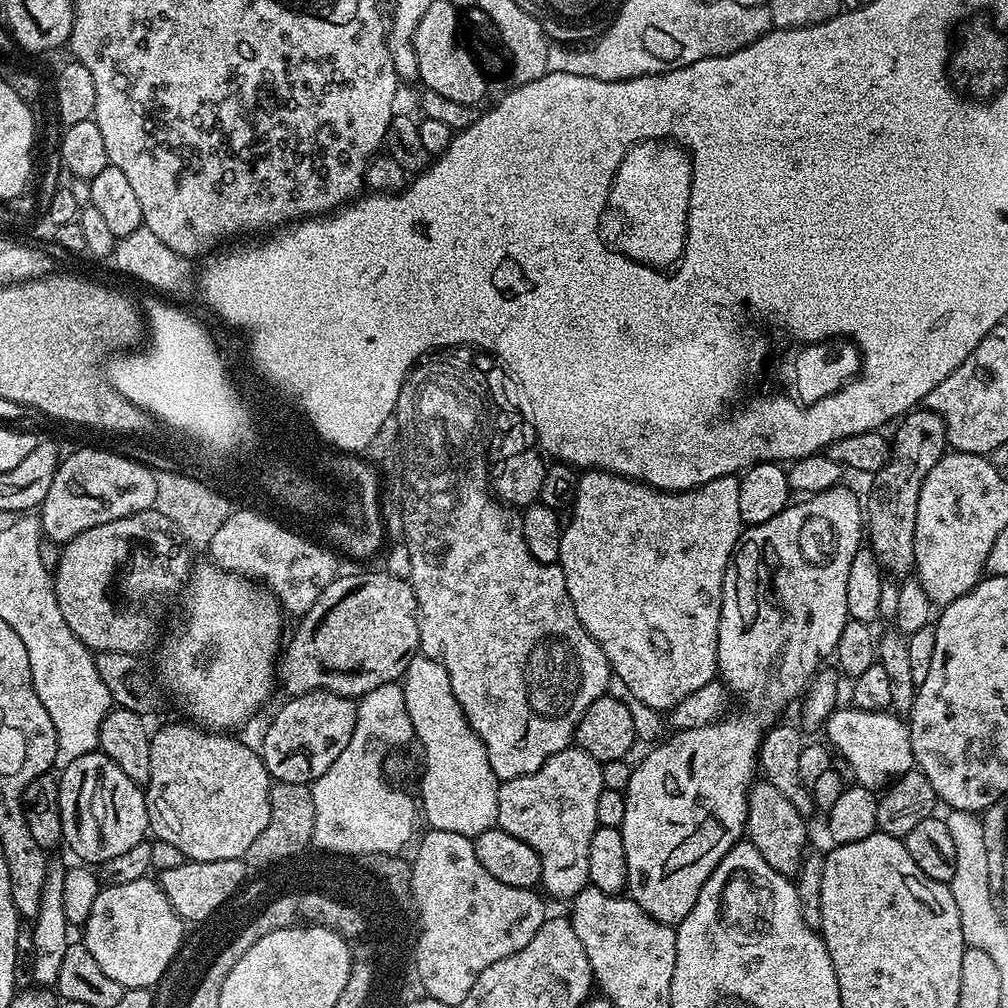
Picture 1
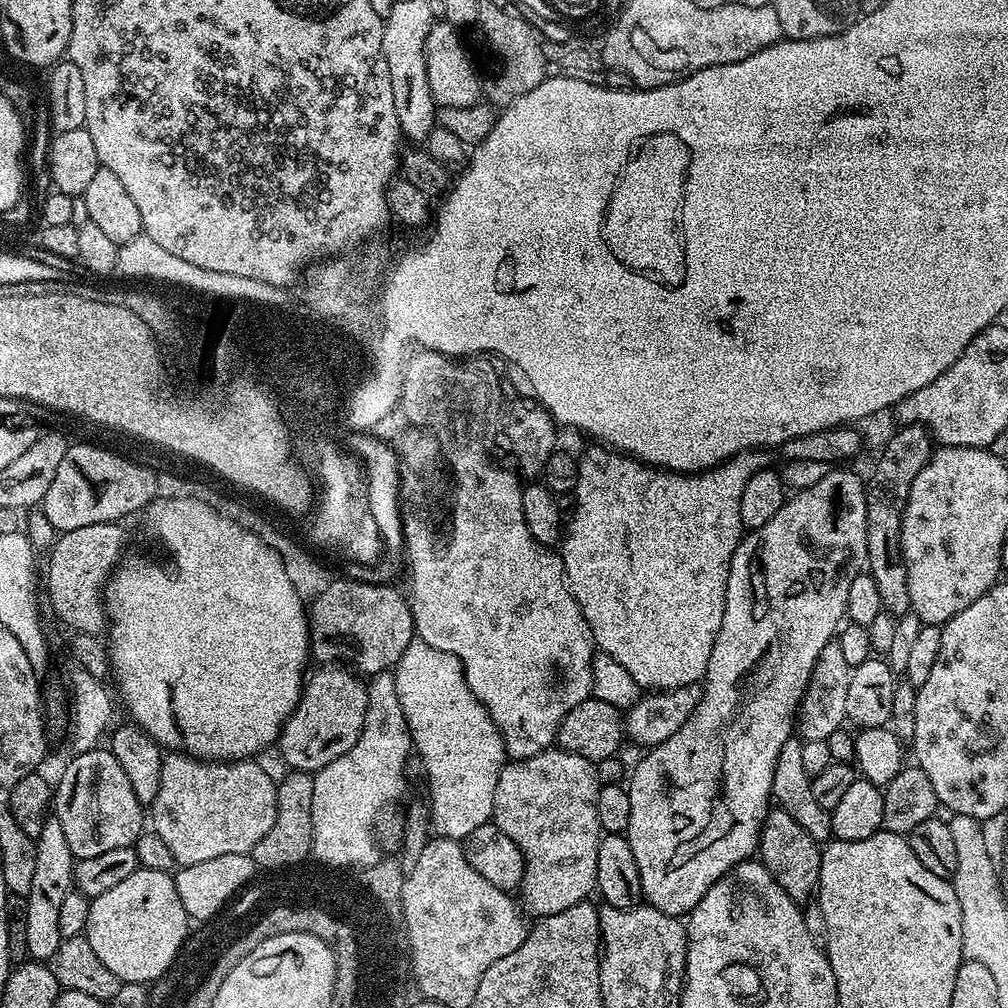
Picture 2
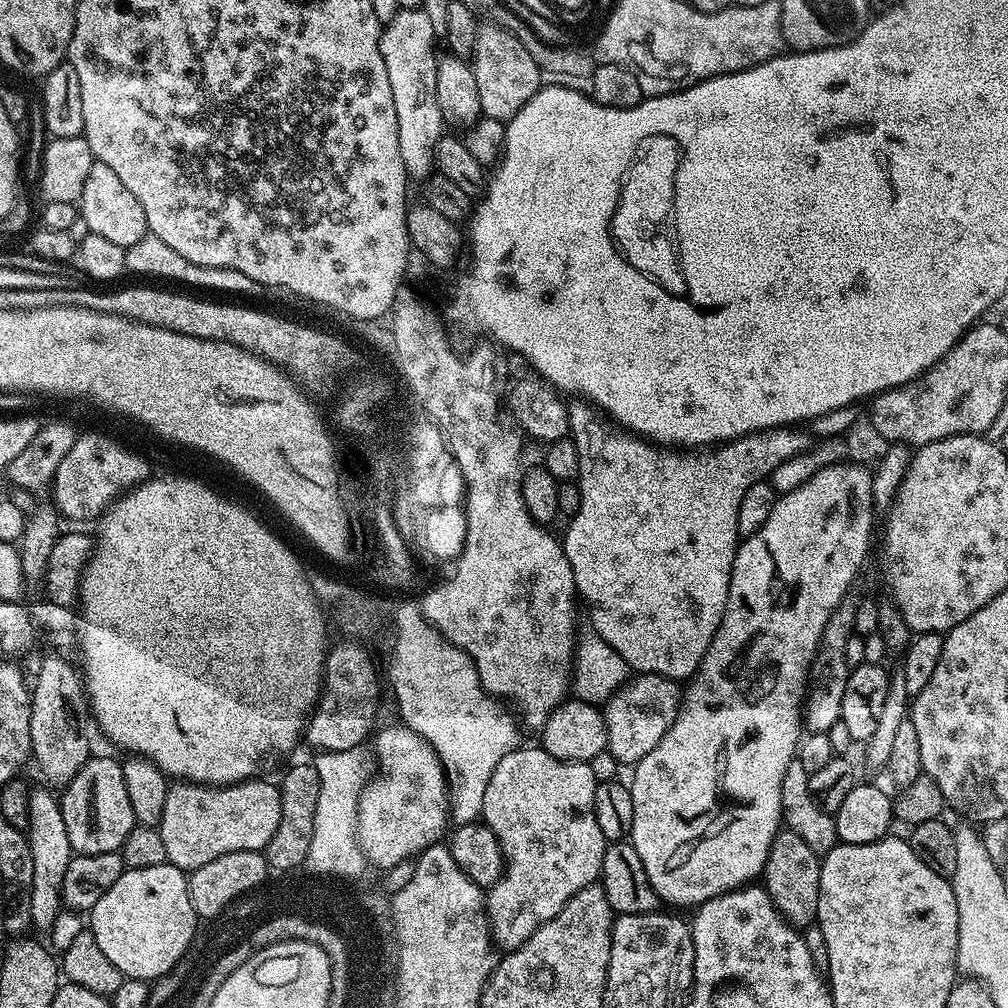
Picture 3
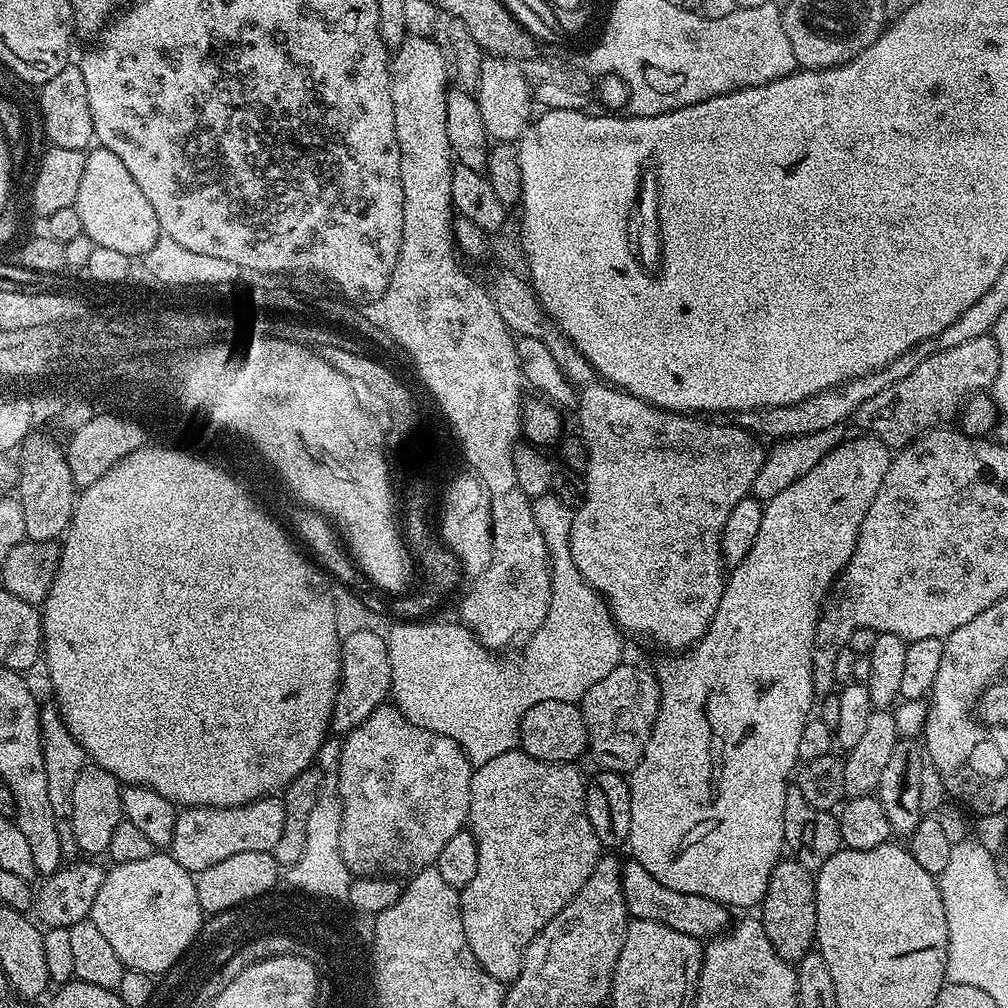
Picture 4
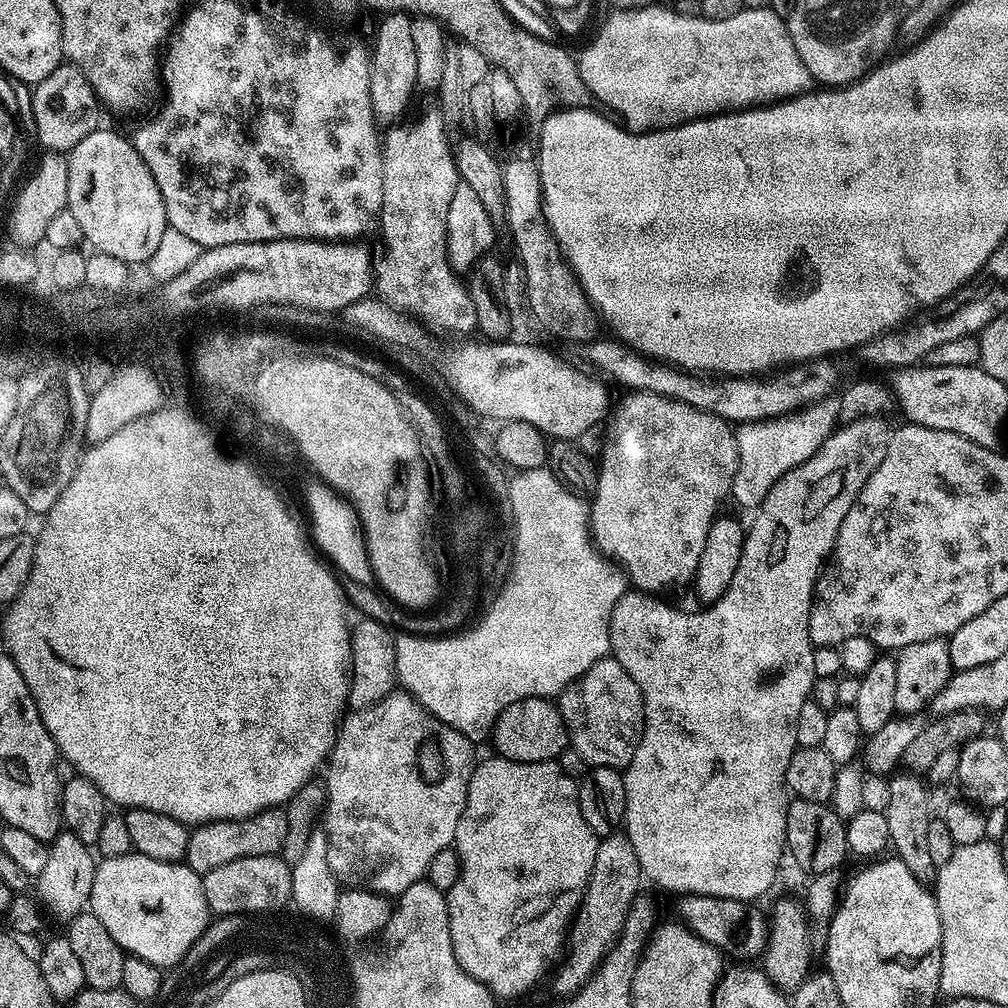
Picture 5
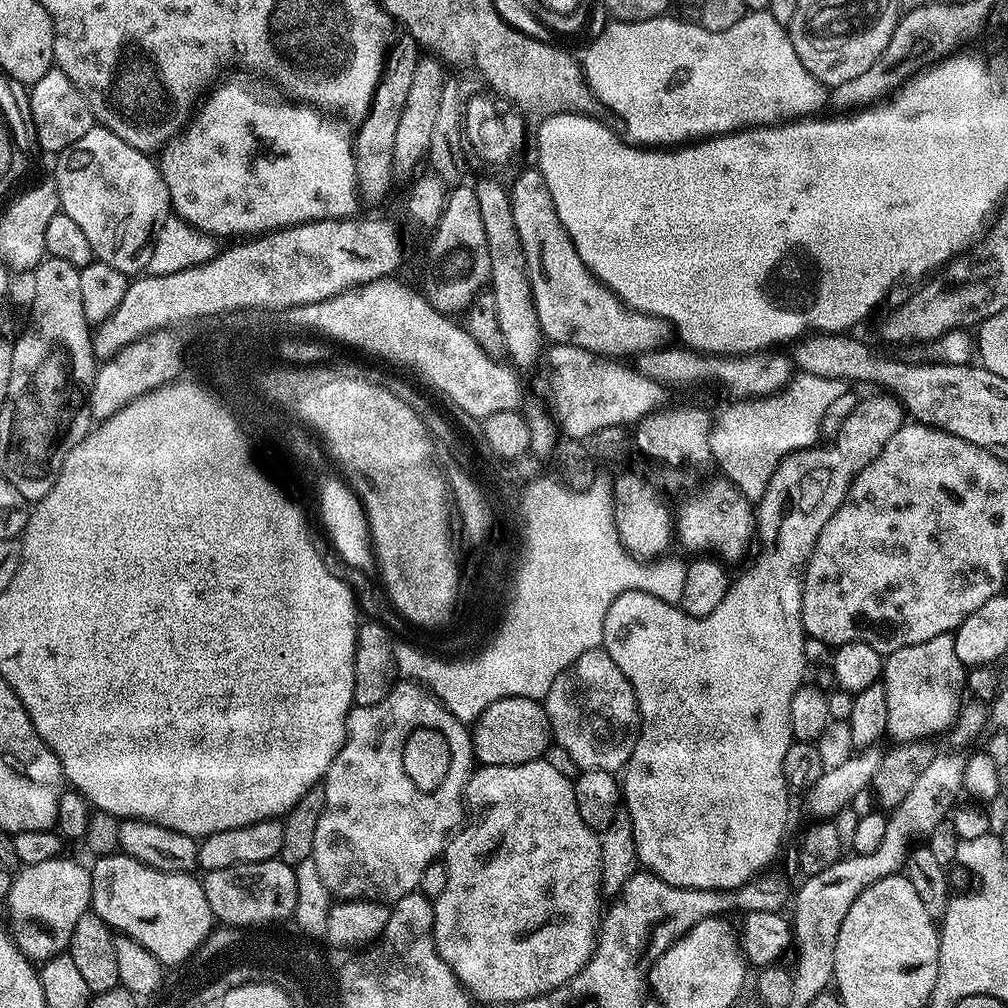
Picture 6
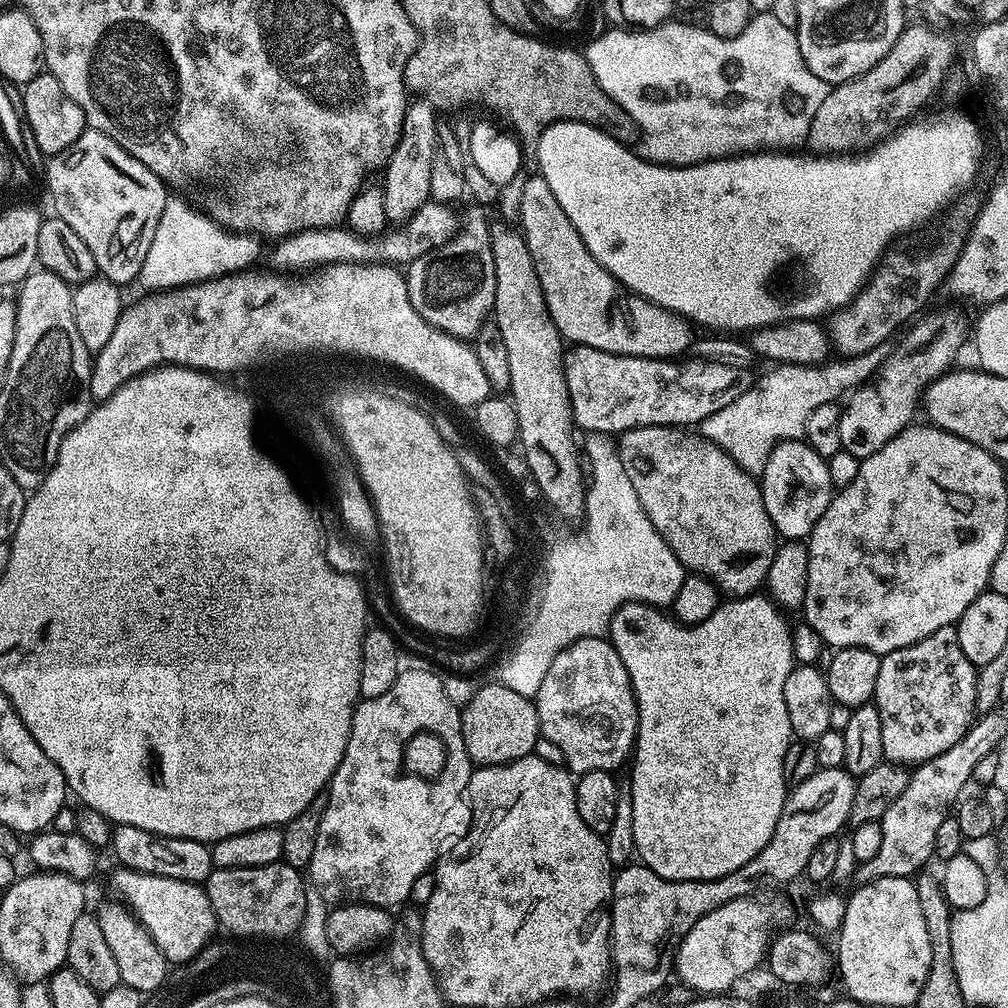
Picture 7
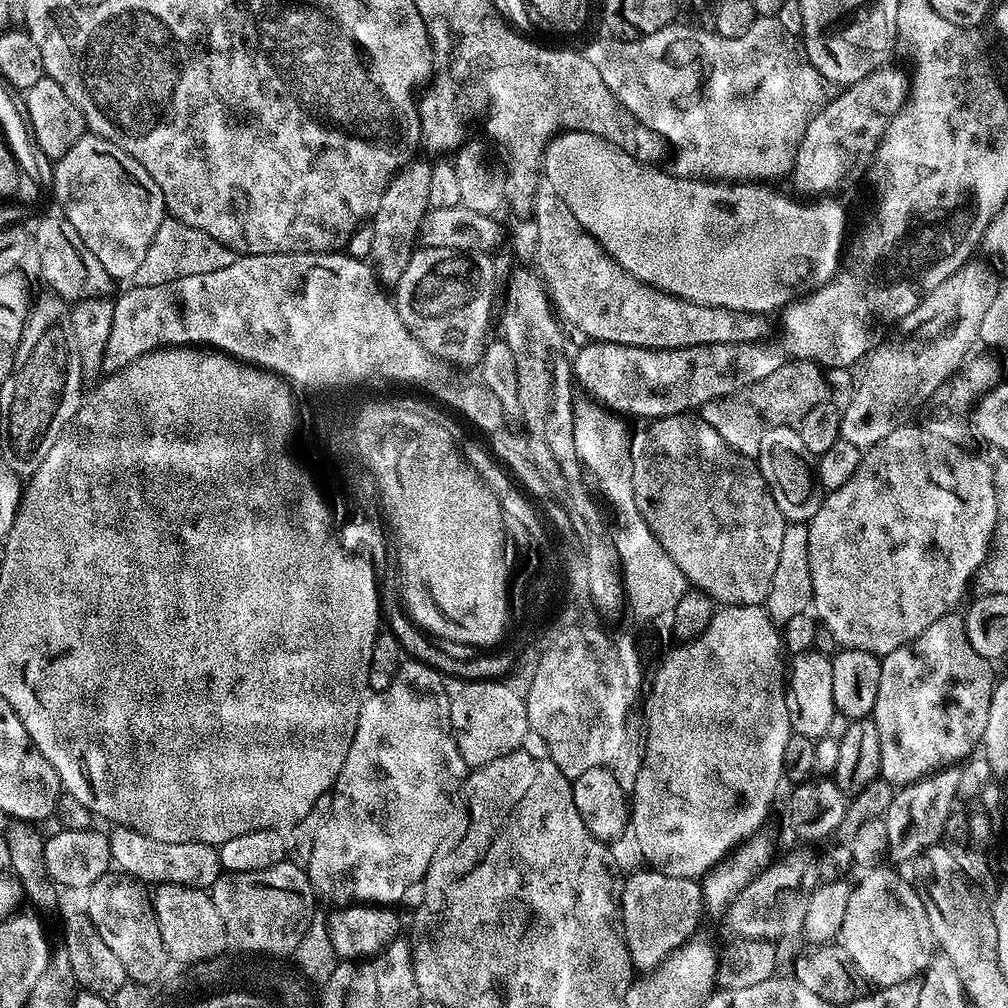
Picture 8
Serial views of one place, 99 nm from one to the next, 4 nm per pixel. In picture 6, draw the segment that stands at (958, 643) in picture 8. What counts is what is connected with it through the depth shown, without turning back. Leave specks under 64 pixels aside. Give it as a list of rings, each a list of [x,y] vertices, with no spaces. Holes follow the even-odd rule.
[[[953,633],[938,634],[926,642],[887,653],[883,661],[882,683],[886,690],[887,735],[893,736],[893,741],[923,740],[935,737],[938,732],[945,733],[956,722],[956,713],[962,703],[960,688],[962,692],[966,684],[966,665],[954,651]]]

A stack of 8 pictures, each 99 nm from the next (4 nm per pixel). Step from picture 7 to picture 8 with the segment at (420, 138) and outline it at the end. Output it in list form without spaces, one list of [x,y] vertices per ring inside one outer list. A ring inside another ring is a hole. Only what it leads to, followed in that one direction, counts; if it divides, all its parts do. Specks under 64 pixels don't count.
[[[409,159],[386,186],[382,202],[378,202],[378,210],[370,218],[370,227],[374,230],[370,263],[377,279],[385,286],[396,285],[402,274],[406,274],[406,266],[417,243],[418,226],[429,210],[431,173],[432,164],[429,161]]]

